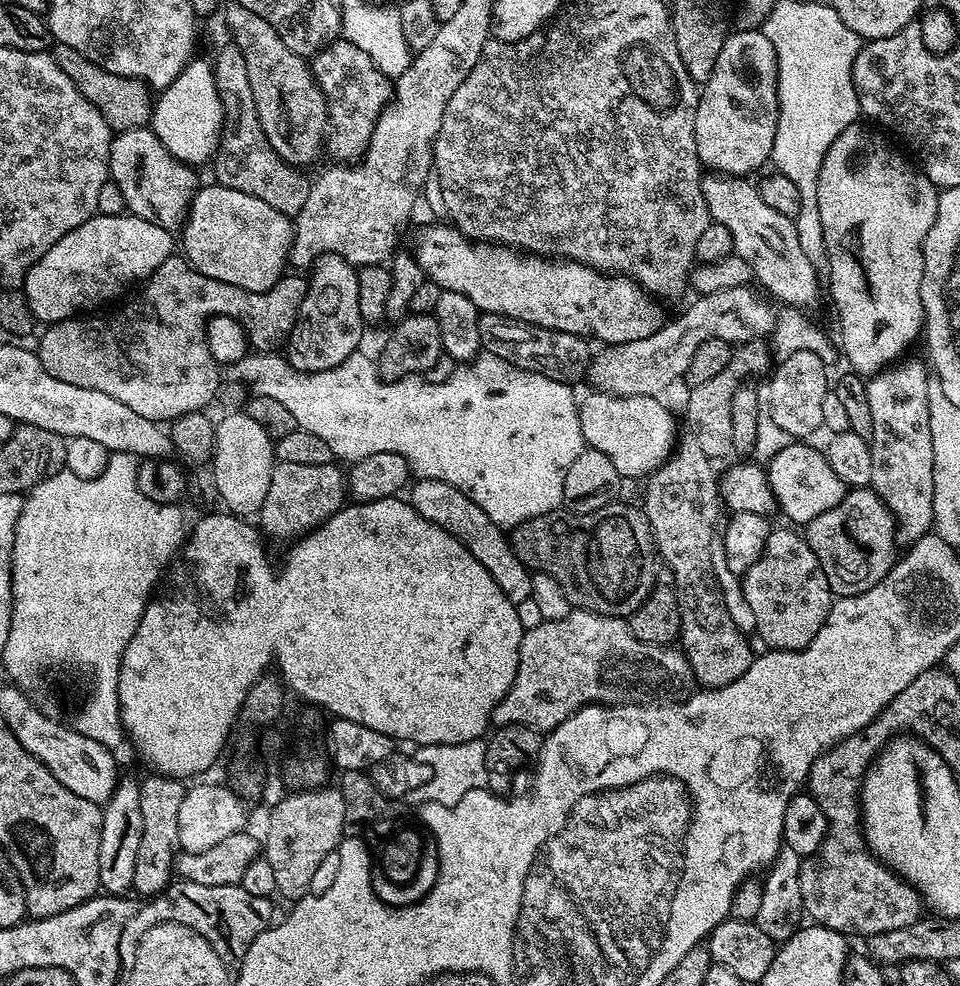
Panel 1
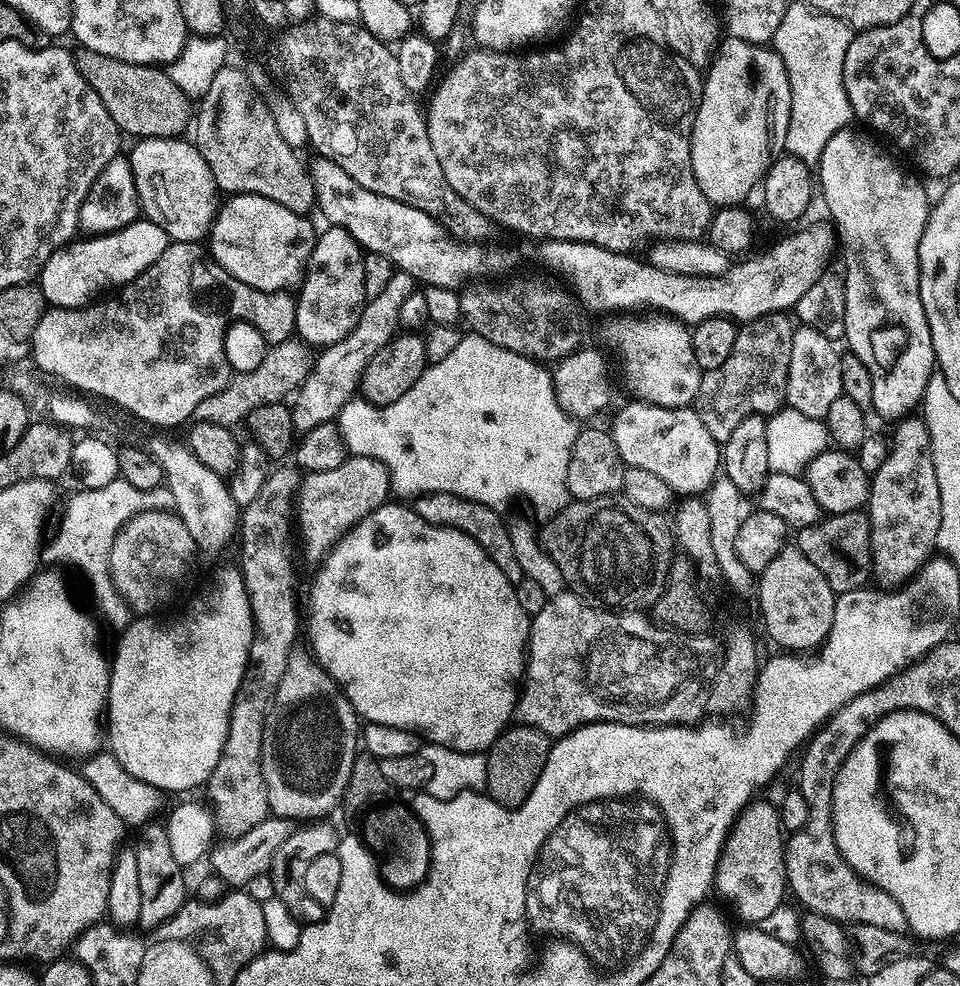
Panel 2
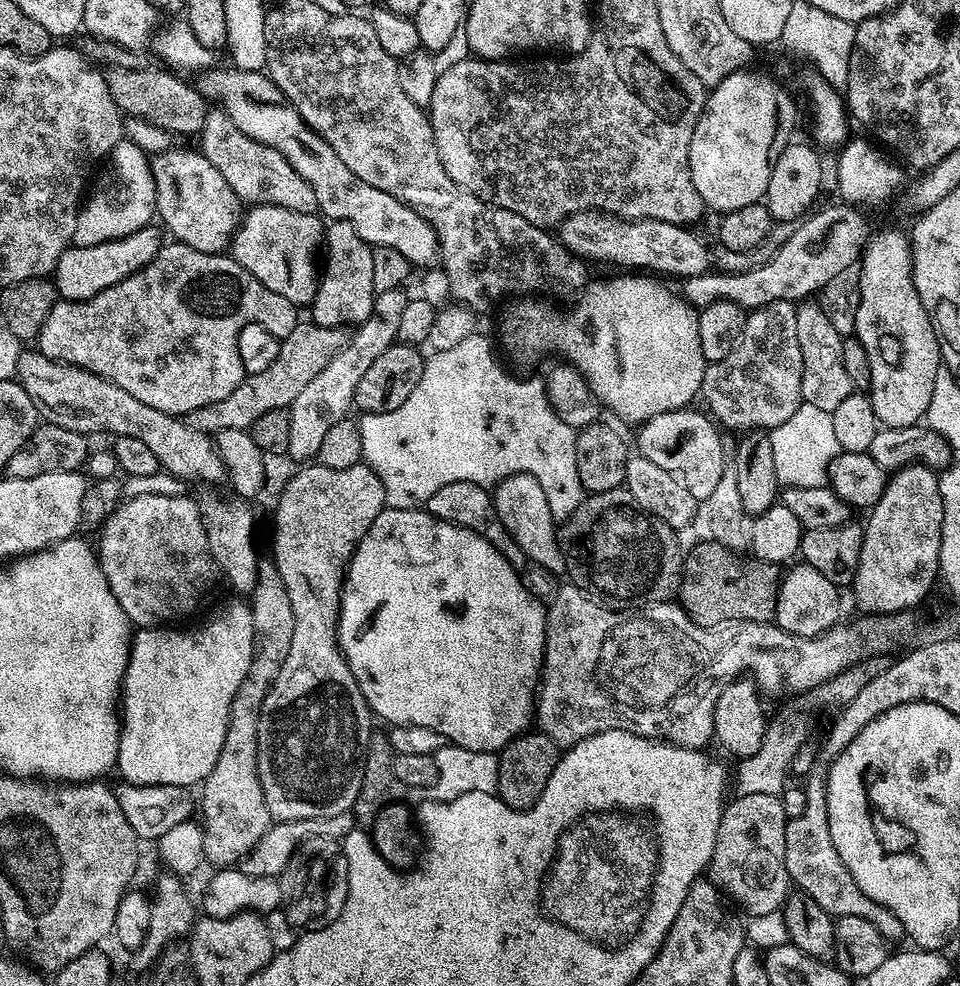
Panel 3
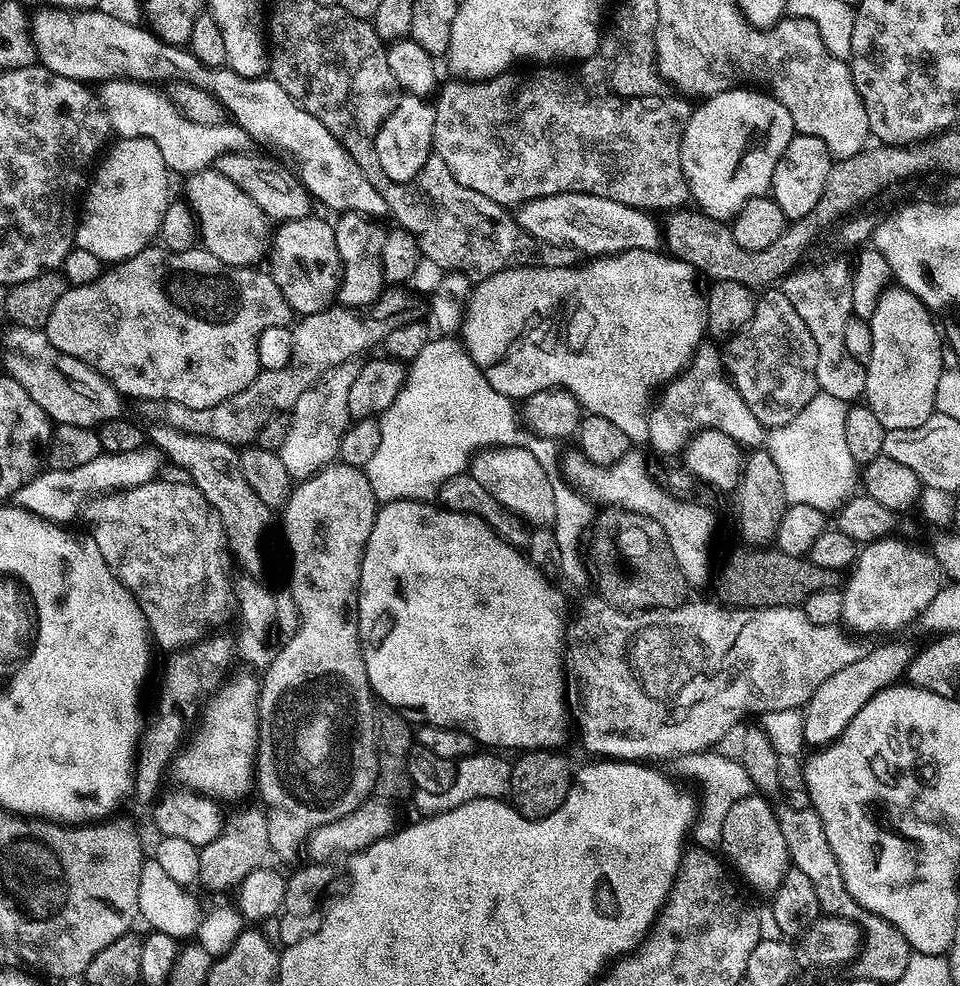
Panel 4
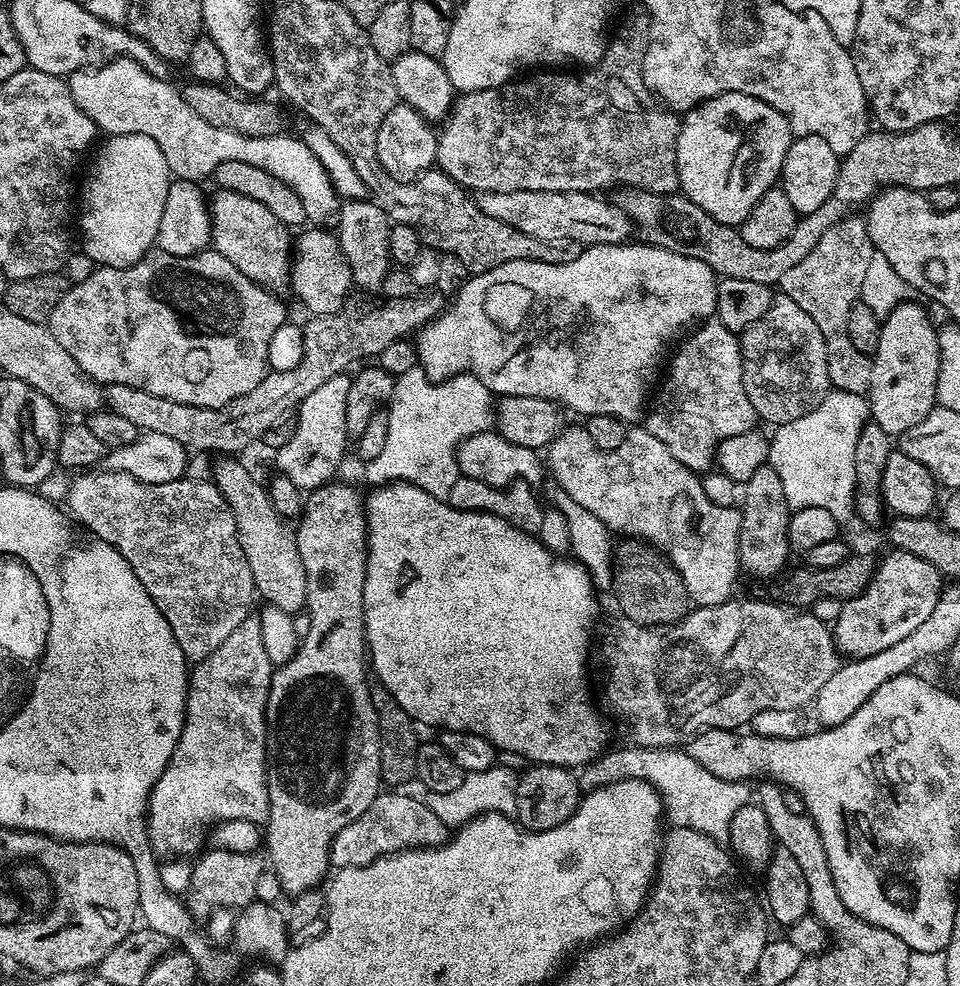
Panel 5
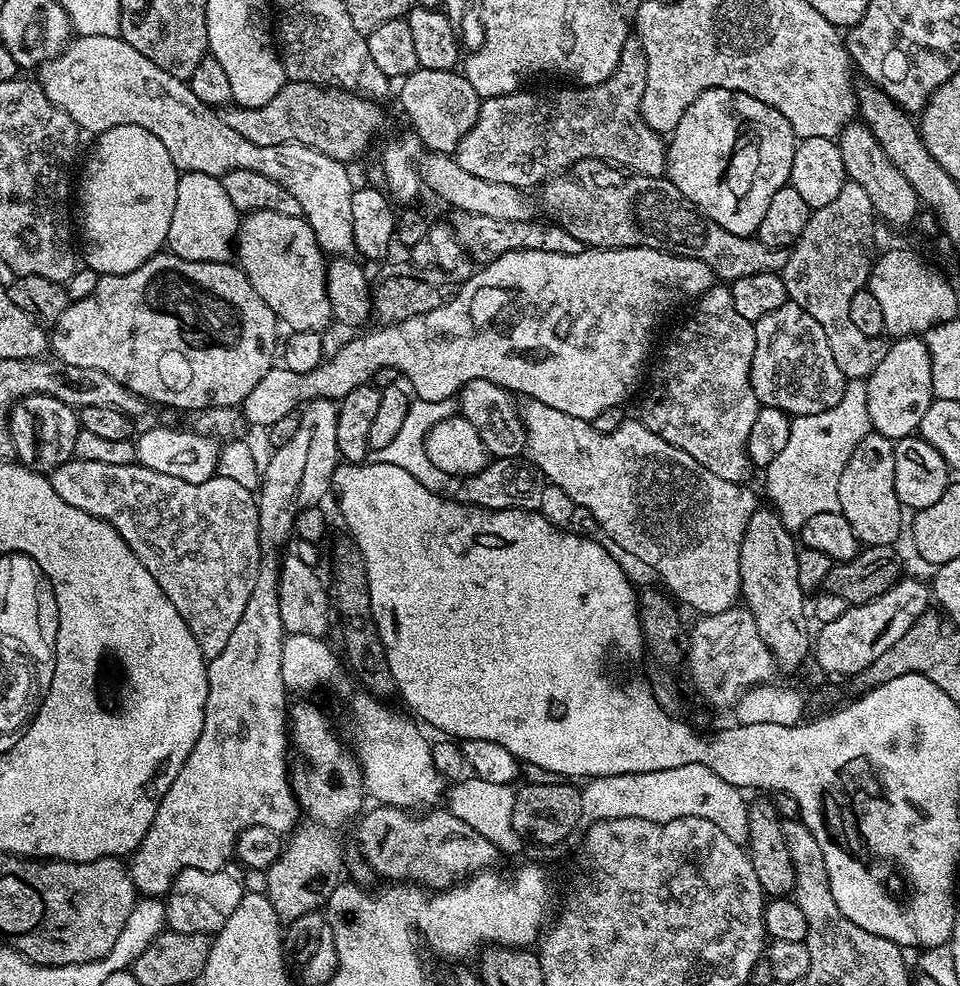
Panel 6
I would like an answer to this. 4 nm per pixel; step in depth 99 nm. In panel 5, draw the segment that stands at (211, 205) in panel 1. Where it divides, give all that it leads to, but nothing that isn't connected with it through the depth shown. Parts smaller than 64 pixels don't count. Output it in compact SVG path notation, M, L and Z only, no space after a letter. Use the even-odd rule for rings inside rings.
M312 226L294 240L292 254L292 274L290 289L304 303L304 308L312 316L334 314L345 307L348 291L353 291L350 262L342 254L339 235L324 226Z

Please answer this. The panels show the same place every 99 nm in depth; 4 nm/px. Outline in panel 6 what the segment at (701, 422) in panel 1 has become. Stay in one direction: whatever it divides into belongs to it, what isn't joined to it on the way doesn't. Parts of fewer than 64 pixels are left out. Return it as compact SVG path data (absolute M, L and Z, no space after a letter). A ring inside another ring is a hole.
M794 303L778 306L766 318L755 321L754 358L750 370L750 382L758 402L765 408L777 408L788 413L789 417L820 414L838 406L844 392L846 378L842 370L838 370L838 362L834 362L834 354L830 350L830 342L826 342L826 334L822 326L802 310L802 306Z

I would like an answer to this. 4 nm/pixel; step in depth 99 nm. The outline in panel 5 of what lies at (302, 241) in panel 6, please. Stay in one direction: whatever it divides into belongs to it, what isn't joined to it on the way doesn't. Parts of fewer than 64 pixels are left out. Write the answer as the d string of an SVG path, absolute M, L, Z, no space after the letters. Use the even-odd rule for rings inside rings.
M216 190L210 196L212 217L211 247L222 254L229 262L234 262L246 278L265 288L280 290L289 283L292 274L292 254L294 236L289 225L282 223L262 202L234 194L234 190Z

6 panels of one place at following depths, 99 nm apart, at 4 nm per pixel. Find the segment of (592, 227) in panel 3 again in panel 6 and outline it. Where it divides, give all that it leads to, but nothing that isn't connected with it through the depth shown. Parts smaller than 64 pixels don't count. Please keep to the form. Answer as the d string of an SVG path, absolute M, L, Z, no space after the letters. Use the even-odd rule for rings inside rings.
M428 154L419 161L418 164L420 178L425 189L436 192L436 196L440 200L445 200L448 204L456 207L457 213L469 212L471 216L485 216L486 218L494 218L498 222L522 222L523 220L533 219L534 204L527 200L525 193L521 189L514 186L506 186L506 182L486 182L486 178L474 178L474 174L467 173L462 170L462 166L458 166L455 158L448 154Z

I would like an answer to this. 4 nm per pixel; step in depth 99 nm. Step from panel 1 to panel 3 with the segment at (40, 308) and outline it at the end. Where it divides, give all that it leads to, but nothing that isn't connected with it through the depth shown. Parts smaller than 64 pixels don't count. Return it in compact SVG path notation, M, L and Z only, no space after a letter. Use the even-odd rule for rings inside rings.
M149 226L134 230L134 234L126 234L126 238L118 238L114 242L102 242L98 246L69 246L56 263L54 283L57 297L62 300L89 300L94 298L94 294L122 282L122 278L142 270L142 266L149 264L162 246L159 231L159 227Z

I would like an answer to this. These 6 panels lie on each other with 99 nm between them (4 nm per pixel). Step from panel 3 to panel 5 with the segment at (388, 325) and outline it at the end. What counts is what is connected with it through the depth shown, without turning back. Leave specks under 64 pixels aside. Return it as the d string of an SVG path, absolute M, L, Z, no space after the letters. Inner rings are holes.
M341 374L322 382L310 398L300 403L294 416L296 429L286 446L275 449L279 475L290 478L301 490L320 488L329 483L344 460L344 447L349 447L350 437L346 430L346 398L350 395L352 376Z

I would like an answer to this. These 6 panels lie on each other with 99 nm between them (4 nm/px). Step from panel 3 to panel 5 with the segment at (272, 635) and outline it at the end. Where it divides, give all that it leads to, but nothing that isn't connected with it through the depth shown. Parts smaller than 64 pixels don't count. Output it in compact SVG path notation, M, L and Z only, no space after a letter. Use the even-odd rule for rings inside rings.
M213 847L211 851L205 851L199 857L201 860L192 864L186 893L189 913L200 922L206 921L208 916L219 908L241 910L255 901L255 886L258 884L259 876L266 871L265 857L256 852L231 852L218 847Z

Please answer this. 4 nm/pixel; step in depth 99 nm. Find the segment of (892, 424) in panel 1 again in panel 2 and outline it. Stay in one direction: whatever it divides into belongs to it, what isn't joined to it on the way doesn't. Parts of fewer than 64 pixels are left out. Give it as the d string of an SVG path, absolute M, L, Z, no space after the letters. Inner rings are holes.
M909 414L893 428L896 429L892 432L886 458L882 466L878 466L878 470L870 476L866 511L872 527L872 562L875 575L884 580L896 580L892 582L907 582L937 551L936 539L942 526L942 498L938 494L938 474L934 474L930 434L923 419L919 415Z

